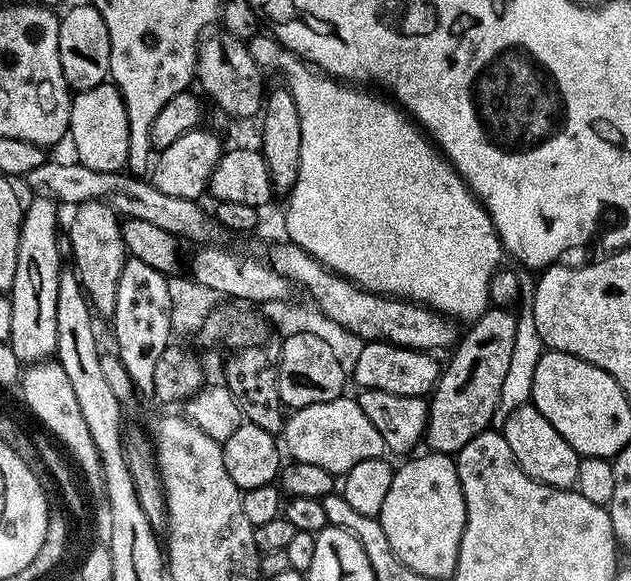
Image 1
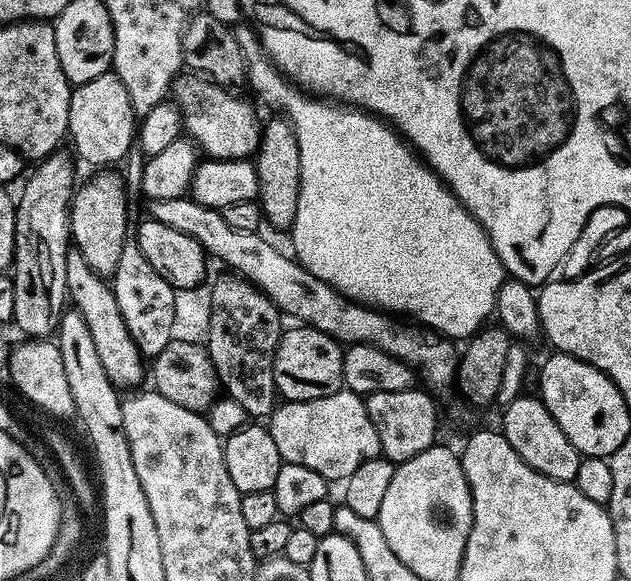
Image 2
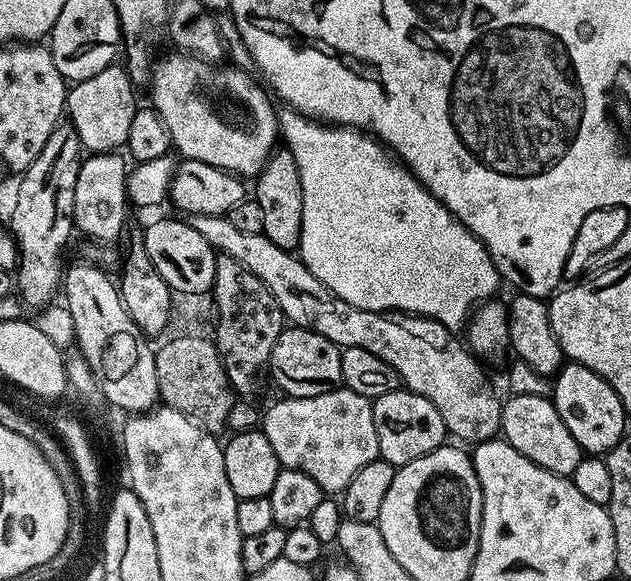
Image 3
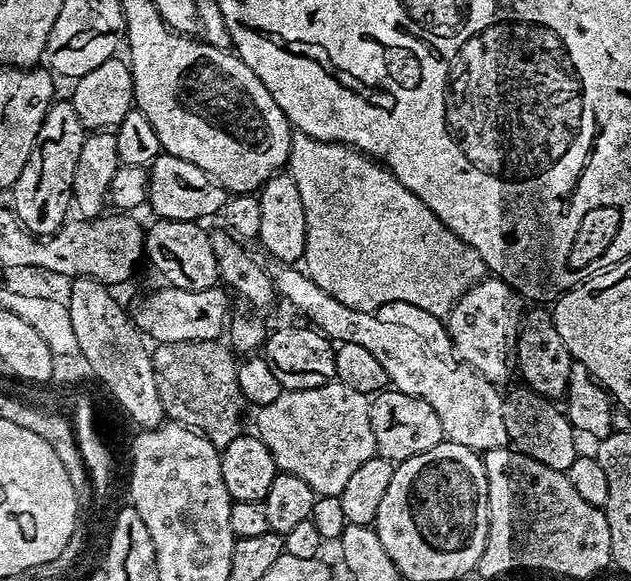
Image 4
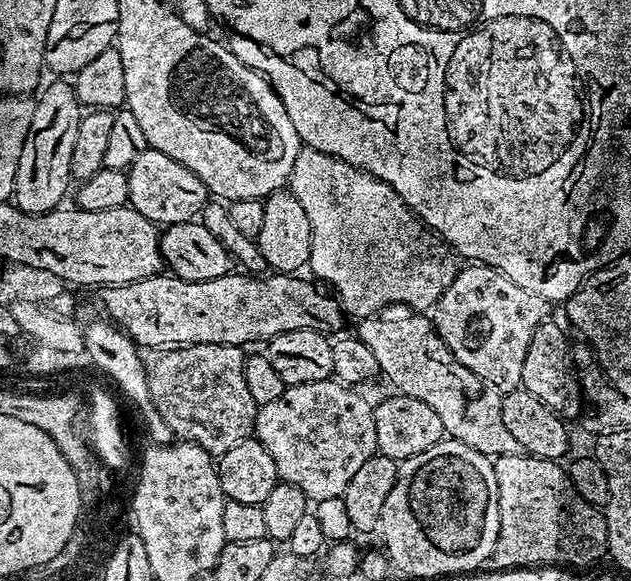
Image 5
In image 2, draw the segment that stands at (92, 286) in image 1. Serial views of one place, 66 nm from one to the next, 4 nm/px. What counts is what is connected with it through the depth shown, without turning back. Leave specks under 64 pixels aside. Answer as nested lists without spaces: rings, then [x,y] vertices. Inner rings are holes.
[[[100,170],[84,185],[77,187],[72,194],[72,207],[68,209],[68,226],[70,240],[90,267],[100,277],[111,277],[118,266],[118,258],[122,254],[122,246],[126,238],[126,226],[130,222],[128,216],[128,196],[126,181],[119,171]]]

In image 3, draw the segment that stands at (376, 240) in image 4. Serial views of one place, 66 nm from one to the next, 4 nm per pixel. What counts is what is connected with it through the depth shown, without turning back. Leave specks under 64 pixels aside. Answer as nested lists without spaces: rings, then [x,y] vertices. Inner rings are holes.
[[[287,106],[278,112],[278,132],[286,143],[287,151],[294,154],[294,162],[298,162],[298,174],[302,178],[302,234],[298,255],[304,265],[338,298],[350,302],[350,306],[358,306],[367,312],[383,312],[385,314],[411,314],[414,316],[428,316],[438,321],[442,326],[453,330],[460,330],[467,325],[468,317],[474,309],[491,300],[497,295],[496,287],[501,287],[500,271],[494,266],[488,247],[482,243],[472,231],[449,211],[448,207],[438,202],[434,194],[420,185],[419,180],[404,167],[403,163],[375,136],[364,130],[346,128],[343,126],[329,126],[323,122],[309,120],[300,112],[295,112]]]

